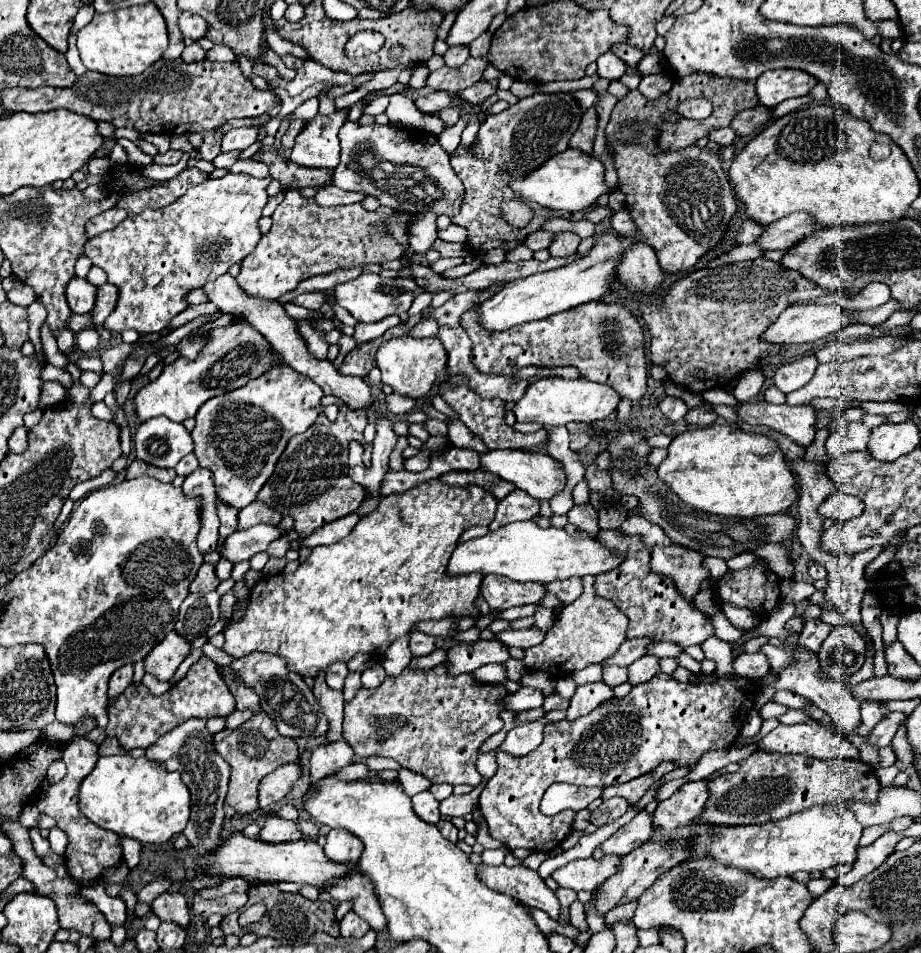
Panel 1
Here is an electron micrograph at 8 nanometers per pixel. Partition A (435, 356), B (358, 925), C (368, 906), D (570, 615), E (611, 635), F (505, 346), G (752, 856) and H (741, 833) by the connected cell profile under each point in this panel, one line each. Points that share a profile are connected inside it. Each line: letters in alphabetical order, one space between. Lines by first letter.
A
B
C
D E
F
G H

